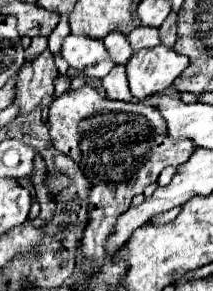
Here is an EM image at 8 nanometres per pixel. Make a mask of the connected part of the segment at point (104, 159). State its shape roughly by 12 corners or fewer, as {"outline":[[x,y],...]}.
{"outline":[[84,85],[50,105],[54,147],[92,181],[82,269],[132,197],[194,153],[158,109]]}

